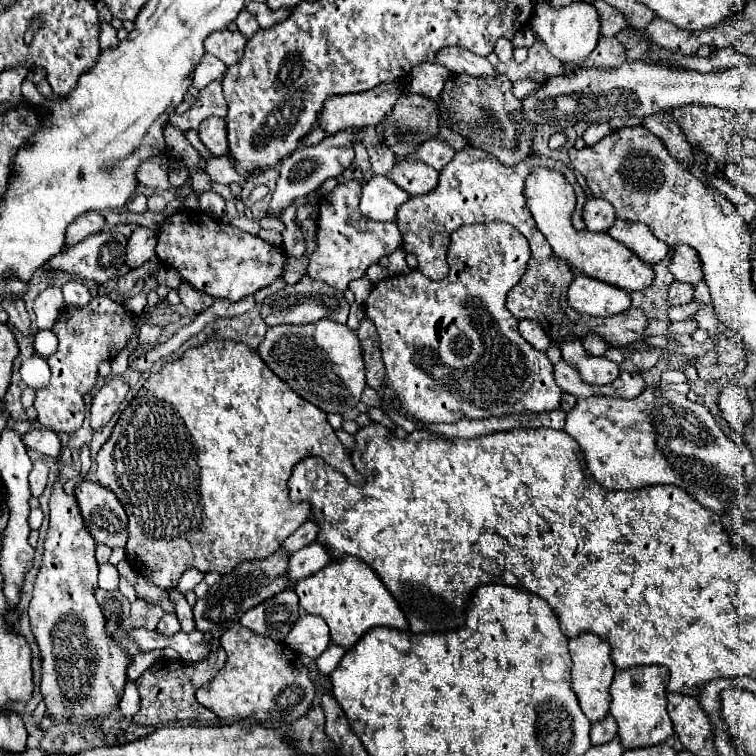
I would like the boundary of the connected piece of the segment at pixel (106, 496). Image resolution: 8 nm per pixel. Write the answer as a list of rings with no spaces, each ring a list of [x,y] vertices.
[[[83,481],[75,487],[75,497],[93,539],[107,547],[125,547],[127,513],[117,495],[99,483]]]

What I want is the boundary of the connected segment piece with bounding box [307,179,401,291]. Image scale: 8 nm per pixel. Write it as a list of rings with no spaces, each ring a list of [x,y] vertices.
[[[353,179],[339,183],[327,197],[323,197],[315,233],[317,249],[309,255],[307,275],[339,291],[345,291],[349,281],[363,277],[369,265],[379,263],[383,257],[401,247],[401,233],[395,223],[377,223],[359,215],[359,195],[361,183]]]

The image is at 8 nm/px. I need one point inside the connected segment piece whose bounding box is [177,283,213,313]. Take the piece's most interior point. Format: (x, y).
(195, 300)

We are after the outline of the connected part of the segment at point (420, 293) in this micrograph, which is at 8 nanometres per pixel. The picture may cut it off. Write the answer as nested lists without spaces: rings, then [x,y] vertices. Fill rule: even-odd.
[[[479,223],[451,233],[447,251],[449,275],[431,281],[419,269],[379,281],[367,301],[365,315],[373,321],[381,337],[381,351],[387,369],[387,387],[379,395],[385,407],[397,409],[387,395],[399,397],[401,407],[415,419],[429,423],[457,423],[463,419],[489,419],[521,411],[553,411],[561,403],[563,391],[555,383],[553,363],[543,351],[533,349],[517,331],[517,319],[505,307],[509,289],[521,279],[529,261],[527,239],[511,225]]]

